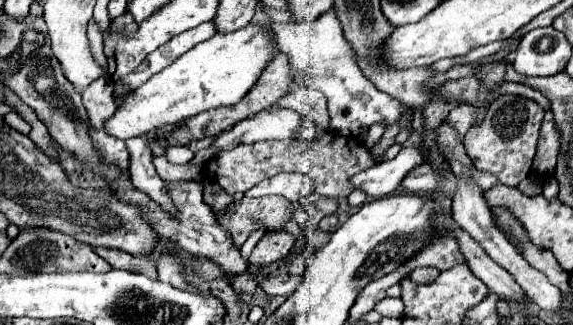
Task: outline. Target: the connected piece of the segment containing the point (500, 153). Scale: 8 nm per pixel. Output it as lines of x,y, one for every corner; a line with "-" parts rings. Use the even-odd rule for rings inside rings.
503,95
489,105
485,119
465,133
465,151
479,171
495,175
501,184
517,187
531,171
541,121
543,109
535,101
517,95

